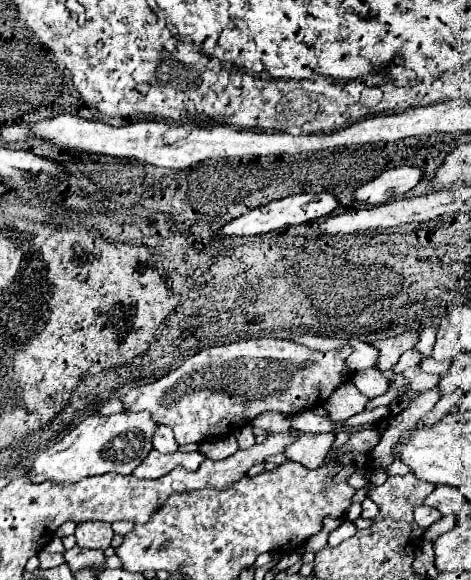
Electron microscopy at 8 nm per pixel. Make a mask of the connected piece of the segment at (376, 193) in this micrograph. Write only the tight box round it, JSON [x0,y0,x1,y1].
[354,167,422,205]

